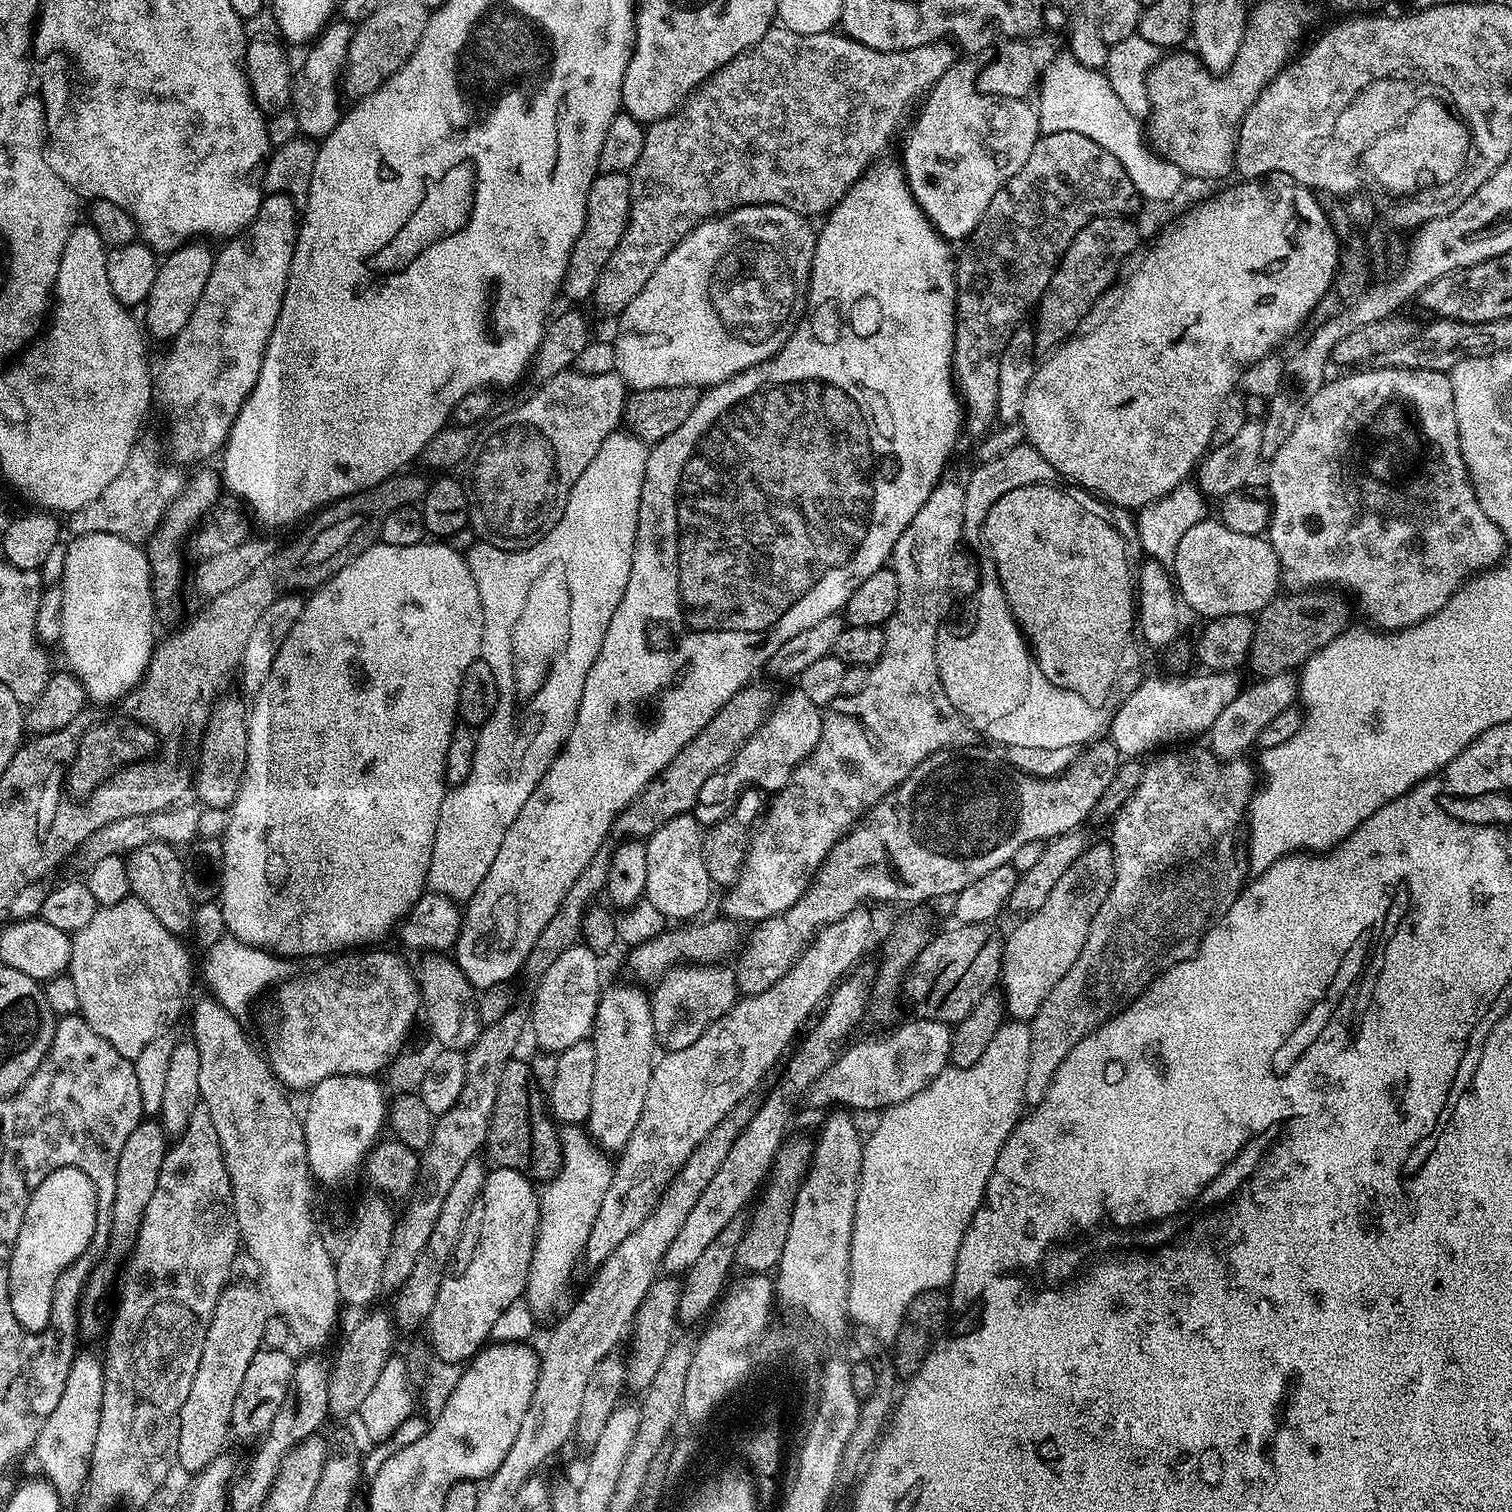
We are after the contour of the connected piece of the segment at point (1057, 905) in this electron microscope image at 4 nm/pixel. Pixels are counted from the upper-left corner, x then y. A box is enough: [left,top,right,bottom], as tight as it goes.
[1002,843,1114,1021]

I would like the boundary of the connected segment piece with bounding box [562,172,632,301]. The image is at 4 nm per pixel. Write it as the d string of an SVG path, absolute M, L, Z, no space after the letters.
M600 172L590 186L582 234L578 234L578 242L574 242L572 253L568 255L568 268L564 271L562 296L566 299L587 301L591 297L598 274L606 262L610 262L610 254L614 254L628 225L631 193L631 179L623 172Z

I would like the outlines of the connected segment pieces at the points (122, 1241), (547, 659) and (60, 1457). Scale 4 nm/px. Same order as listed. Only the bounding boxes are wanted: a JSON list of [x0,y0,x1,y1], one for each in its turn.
[[108,1122,166,1253],[427,435,650,902],[34,1356,104,1510]]

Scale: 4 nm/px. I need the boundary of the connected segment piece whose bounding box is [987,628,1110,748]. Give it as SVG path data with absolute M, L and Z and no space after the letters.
M1027 628L1024 641L1030 642L1030 678L1026 690L1010 714L1002 714L994 720L987 737L993 745L1009 744L1012 748L1072 748L1075 744L1087 746L1093 740L1103 737L1109 727L1110 712L1105 701L1083 698L1082 694L1068 684L1053 680L1044 672L1044 660L1035 654L1036 632Z

